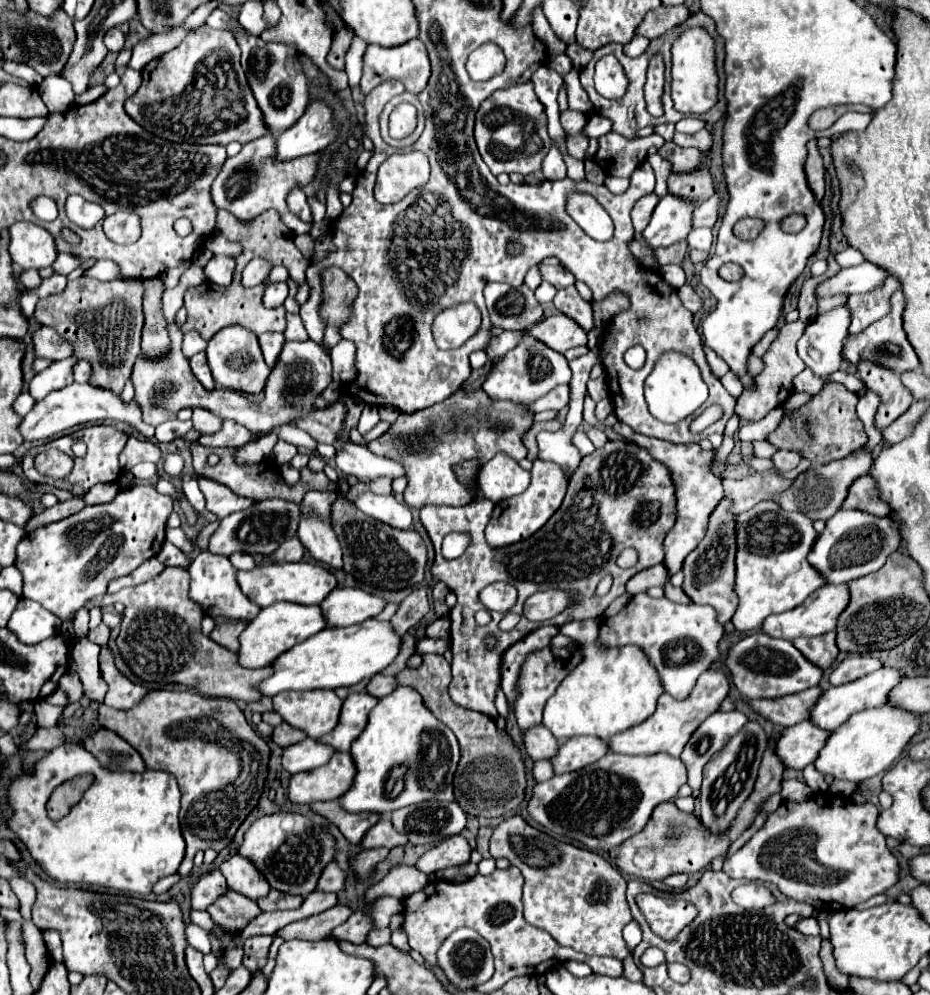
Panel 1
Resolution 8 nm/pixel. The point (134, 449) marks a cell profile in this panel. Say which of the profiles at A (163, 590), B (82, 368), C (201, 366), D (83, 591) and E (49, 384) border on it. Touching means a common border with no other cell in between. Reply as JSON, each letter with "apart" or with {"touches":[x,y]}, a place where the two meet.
{"A":"apart","B":"apart","C":"apart","D":"apart","E":"apart"}

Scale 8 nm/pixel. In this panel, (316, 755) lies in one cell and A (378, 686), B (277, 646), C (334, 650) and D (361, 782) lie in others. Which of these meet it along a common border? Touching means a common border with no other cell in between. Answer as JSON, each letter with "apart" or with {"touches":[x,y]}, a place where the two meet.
{"A":"apart","B":"apart","C":"apart","D":"apart"}

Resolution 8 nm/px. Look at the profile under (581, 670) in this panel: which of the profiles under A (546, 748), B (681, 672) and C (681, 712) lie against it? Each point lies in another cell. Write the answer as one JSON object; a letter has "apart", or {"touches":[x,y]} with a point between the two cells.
{"A":{"touches":[551,733]},"B":{"touches":[634,645]},"C":{"touches":[640,722]}}

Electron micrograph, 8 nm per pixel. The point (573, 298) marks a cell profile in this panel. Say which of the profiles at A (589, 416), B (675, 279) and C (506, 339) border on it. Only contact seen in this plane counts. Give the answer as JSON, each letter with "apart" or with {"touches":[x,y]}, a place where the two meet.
{"A":"apart","B":"apart","C":"apart"}

